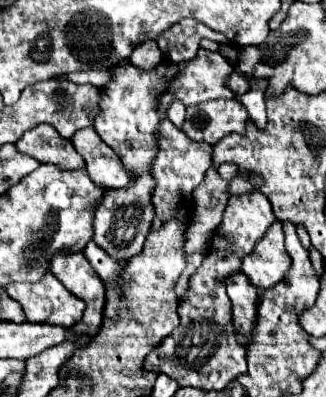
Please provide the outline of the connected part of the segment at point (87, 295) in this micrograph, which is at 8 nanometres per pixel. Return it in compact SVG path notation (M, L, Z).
M59 251L51 259L51 273L79 299L87 303L83 319L75 325L75 331L95 335L101 325L101 315L105 309L105 283L93 271L91 263L85 259L83 251L65 253Z

